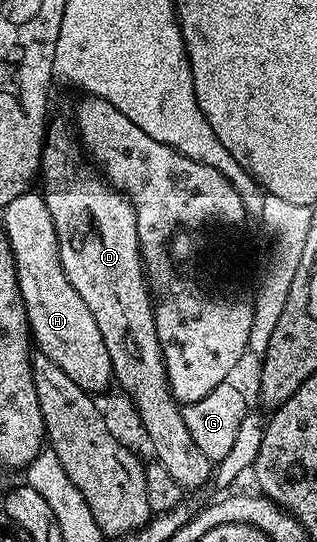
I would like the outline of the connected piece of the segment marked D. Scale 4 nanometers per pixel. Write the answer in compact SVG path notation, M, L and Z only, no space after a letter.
M61 121L54 125L52 122L41 149L39 173L43 181L45 177L45 185L49 188L44 198L55 223L63 271L67 279L71 279L71 287L79 291L83 303L87 303L91 315L95 315L95 323L99 323L99 335L103 335L107 355L111 355L113 381L122 385L123 393L137 408L148 444L153 444L152 456L171 471L182 491L208 486L215 472L215 462L207 459L195 439L191 439L191 431L187 431L187 423L181 414L182 406L169 390L165 360L155 327L155 301L141 260L133 204L100 172L77 165L77 153L79 149L70 126L68 129Z

